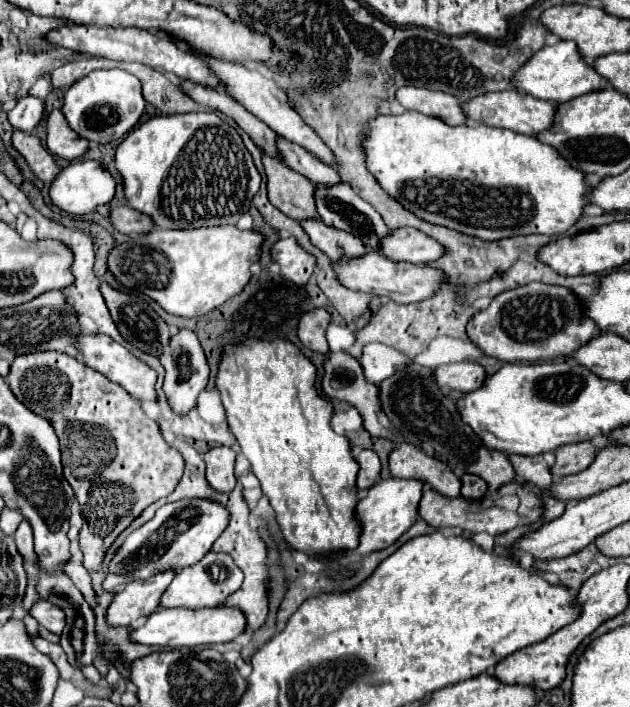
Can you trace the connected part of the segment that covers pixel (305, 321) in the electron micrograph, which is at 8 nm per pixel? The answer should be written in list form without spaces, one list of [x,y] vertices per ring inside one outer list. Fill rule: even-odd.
[[[314,309],[302,315],[298,325],[298,339],[304,347],[328,353],[328,341],[326,341],[326,327],[330,325],[330,313],[326,309]]]

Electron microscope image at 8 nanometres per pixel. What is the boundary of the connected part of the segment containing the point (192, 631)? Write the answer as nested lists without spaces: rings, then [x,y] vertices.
[[[202,607],[202,609],[158,609],[148,621],[134,629],[132,639],[144,645],[160,645],[160,647],[194,647],[194,645],[212,645],[212,643],[228,643],[244,633],[246,621],[244,613],[238,607]]]

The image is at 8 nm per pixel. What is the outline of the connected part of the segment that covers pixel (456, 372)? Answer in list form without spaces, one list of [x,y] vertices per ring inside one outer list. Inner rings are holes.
[[[474,361],[448,363],[442,367],[436,367],[436,371],[434,371],[434,379],[440,387],[448,387],[448,389],[462,391],[462,393],[468,393],[468,391],[480,387],[480,383],[484,383],[486,377],[488,375],[486,375],[484,367]]]

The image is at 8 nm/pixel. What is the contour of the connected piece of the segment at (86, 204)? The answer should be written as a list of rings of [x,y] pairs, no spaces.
[[[76,161],[70,163],[60,171],[60,175],[54,179],[50,187],[52,203],[72,215],[86,215],[96,211],[102,205],[108,205],[114,199],[116,193],[116,179],[110,175],[108,169],[100,161]]]

